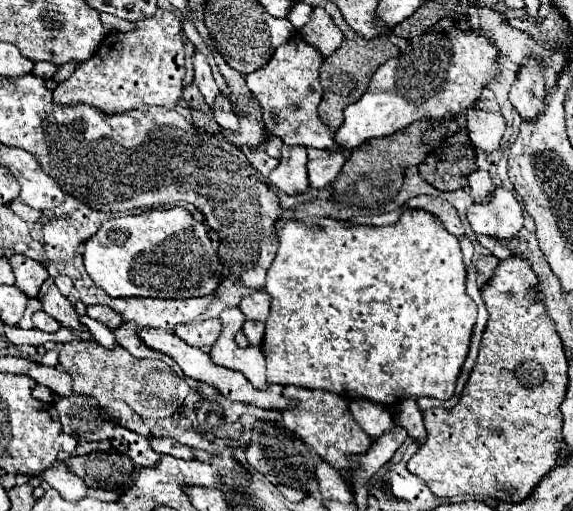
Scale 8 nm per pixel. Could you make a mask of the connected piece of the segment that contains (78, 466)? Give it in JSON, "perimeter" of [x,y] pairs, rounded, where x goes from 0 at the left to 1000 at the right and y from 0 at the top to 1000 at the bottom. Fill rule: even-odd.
{"perimeter":[[[159,886],[148,894],[120,894],[113,906],[155,953],[173,957],[201,957],[229,949],[229,933],[236,922],[225,894],[204,886]]]}

